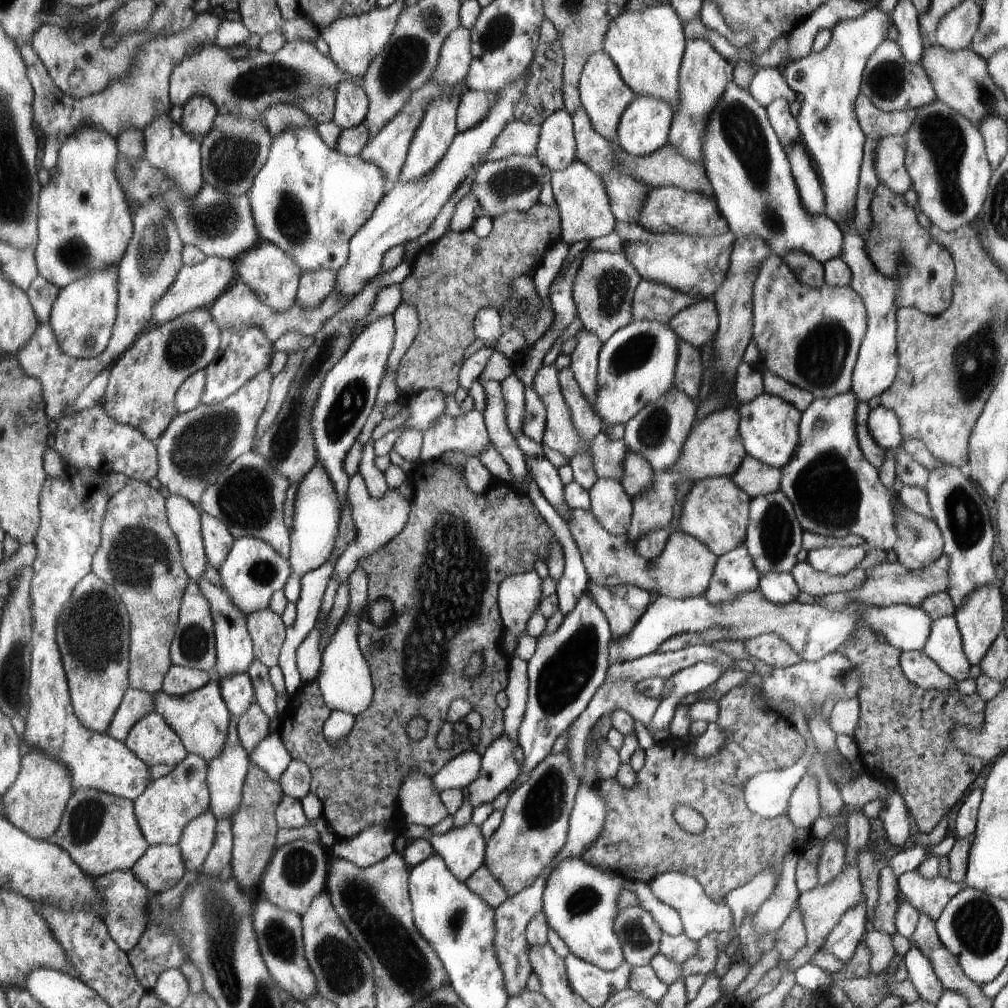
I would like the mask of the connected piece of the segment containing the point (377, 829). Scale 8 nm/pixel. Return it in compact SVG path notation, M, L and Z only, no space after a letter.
M403 825L399 829L394 826L392 829L384 829L382 826L370 826L366 828L358 837L349 840L335 840L334 844L329 845L329 852L331 856L336 858L345 859L351 861L358 867L370 867L378 862L381 862L385 857L391 856L395 853L393 847L393 840L397 834L400 833Z

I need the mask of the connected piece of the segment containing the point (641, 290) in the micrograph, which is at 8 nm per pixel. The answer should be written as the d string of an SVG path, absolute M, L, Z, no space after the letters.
M644 281L638 284L634 294L632 321L657 321L669 324L682 310L705 300L702 296L691 296L668 286Z

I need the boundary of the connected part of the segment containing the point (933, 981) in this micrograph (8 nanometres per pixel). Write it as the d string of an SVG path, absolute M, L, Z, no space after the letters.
M912 943L909 952L904 956L909 980L918 992L919 998L936 1005L943 987L936 977L929 959Z

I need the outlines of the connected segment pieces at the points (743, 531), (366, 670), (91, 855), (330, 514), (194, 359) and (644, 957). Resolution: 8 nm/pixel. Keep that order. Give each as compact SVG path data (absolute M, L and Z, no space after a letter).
M713 477L696 481L683 503L679 519L681 532L702 542L719 558L744 545L749 524L751 497L741 490L732 477Z
M357 567L348 577L350 588L350 603L347 614L342 618L342 624L332 640L322 653L322 665L314 680L319 685L323 702L332 711L339 711L358 716L365 712L374 699L374 686L371 671L359 648L357 622L362 608L368 601L368 576L364 567Z
M79 789L67 803L52 842L63 849L88 876L132 869L150 846L140 831L133 805L132 800L119 798L99 789Z
M316 462L300 484L294 504L294 525L290 528L291 574L283 589L287 602L298 603L301 596L301 581L331 558L341 522L341 506L338 503L331 481L323 467Z
M209 307L148 328L114 362L106 392L100 399L101 406L115 422L137 427L149 440L156 442L177 416L174 398L178 388L186 378L214 361L220 342L221 330Z
M640 906L621 910L618 919L615 919L615 931L625 962L632 967L650 965L652 958L659 953L660 938L664 932Z

